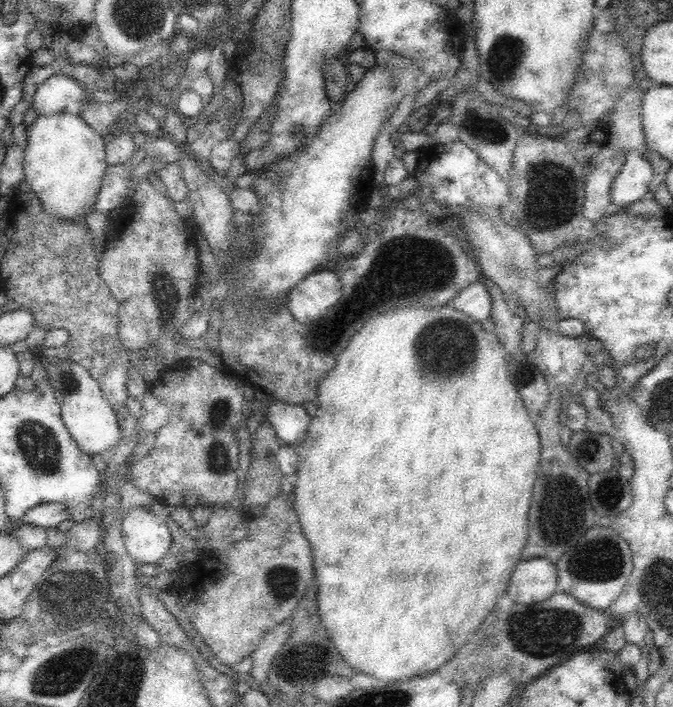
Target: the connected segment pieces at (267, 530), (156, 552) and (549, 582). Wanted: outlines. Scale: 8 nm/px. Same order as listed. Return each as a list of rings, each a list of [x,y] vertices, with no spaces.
[[[282,491],[280,496],[275,496],[266,504],[262,514],[248,516],[244,527],[246,534],[242,540],[230,542],[220,552],[205,554],[204,550],[198,551],[196,562],[183,564],[180,576],[176,575],[170,585],[157,591],[160,592],[160,601],[168,600],[165,602],[167,607],[182,605],[185,619],[192,625],[192,634],[201,636],[215,658],[228,667],[250,656],[274,628],[287,622],[306,588],[314,582],[311,548],[297,519],[290,495]]]
[[[128,504],[127,509],[121,524],[127,553],[139,566],[160,565],[174,542],[164,517],[143,506]]]
[[[546,558],[520,561],[516,566],[505,593],[514,603],[524,606],[542,603],[558,589],[558,569]]]

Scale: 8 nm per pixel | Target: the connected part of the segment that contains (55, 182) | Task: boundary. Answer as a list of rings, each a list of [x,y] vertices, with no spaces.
[[[79,115],[38,116],[27,132],[24,178],[52,218],[78,220],[94,209],[109,164],[105,140]]]

